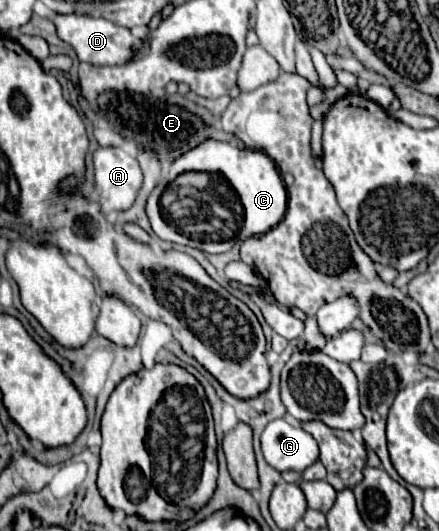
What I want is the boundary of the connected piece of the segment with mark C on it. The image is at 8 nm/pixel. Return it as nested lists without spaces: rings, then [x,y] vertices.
[[[207,140],[199,144],[197,148],[185,152],[179,156],[173,166],[171,166],[171,176],[179,176],[183,172],[209,172],[209,174],[221,174],[225,180],[231,184],[231,188],[237,192],[241,204],[243,204],[243,222],[237,226],[237,242],[265,234],[267,230],[275,228],[279,220],[285,214],[287,208],[287,190],[285,184],[281,182],[281,176],[273,164],[273,160],[257,150],[243,148],[239,150],[235,144],[229,142],[217,142],[217,140]]]

